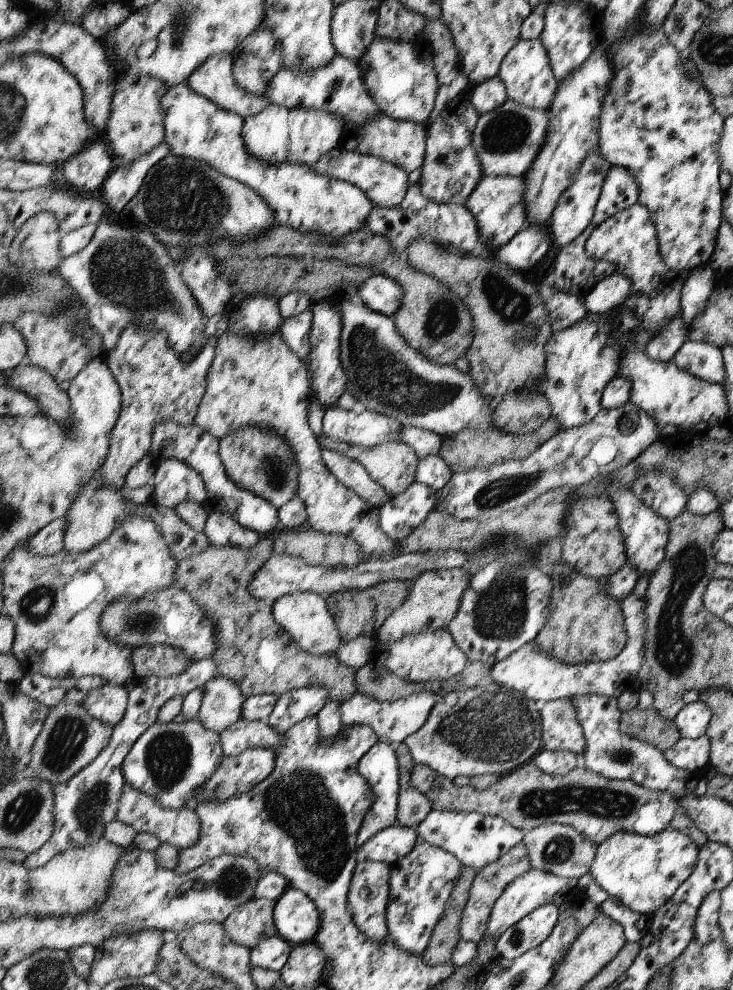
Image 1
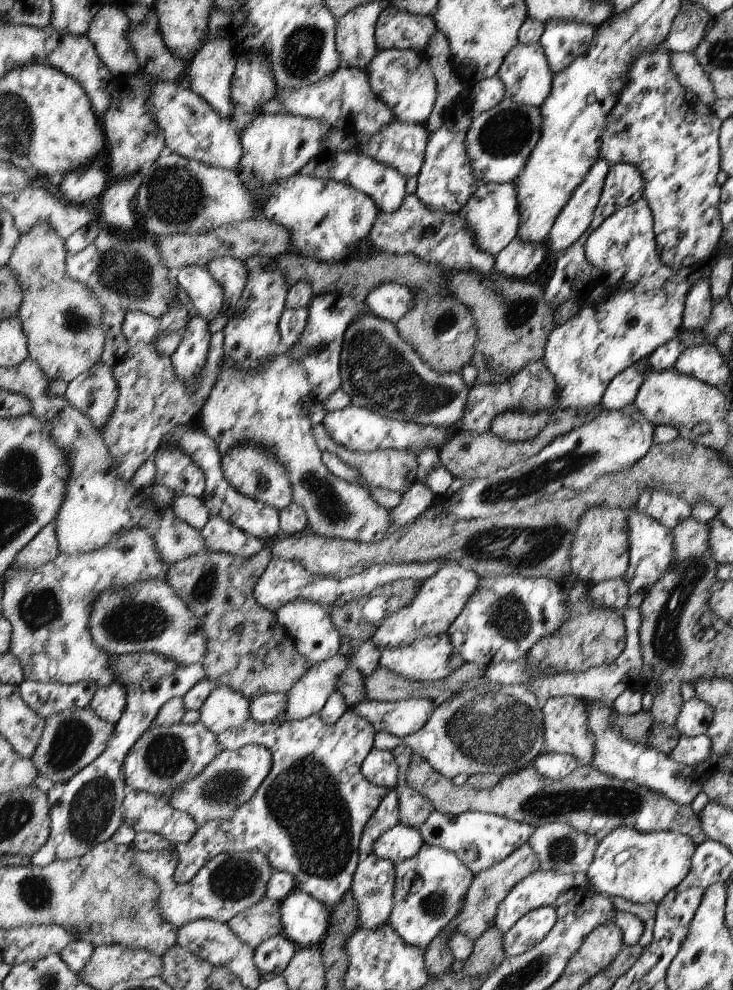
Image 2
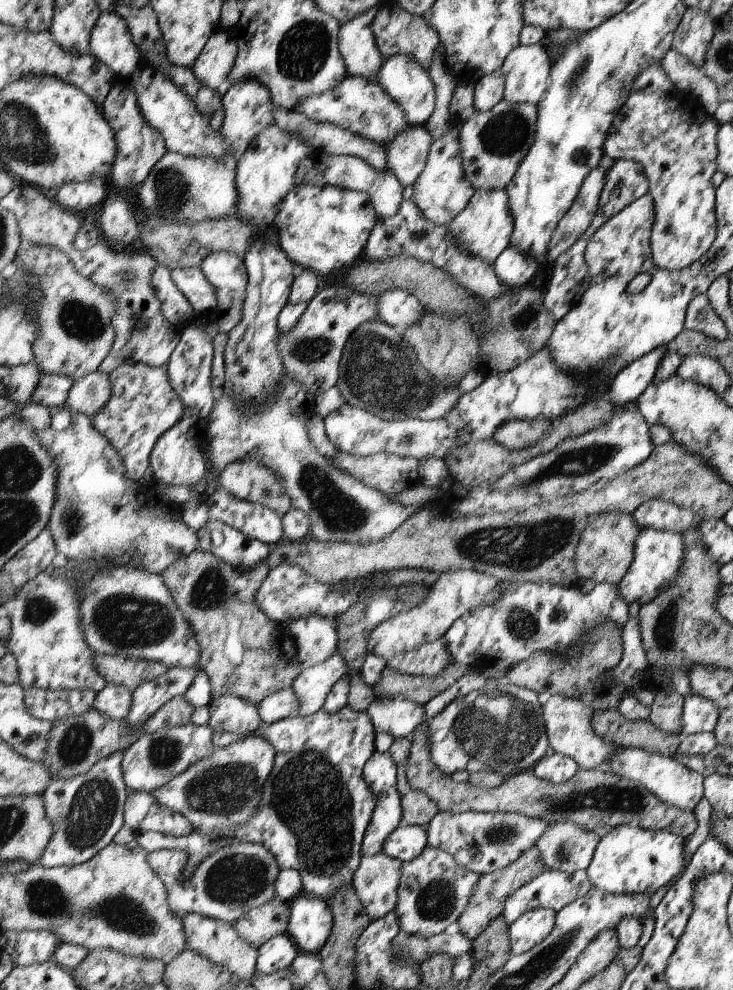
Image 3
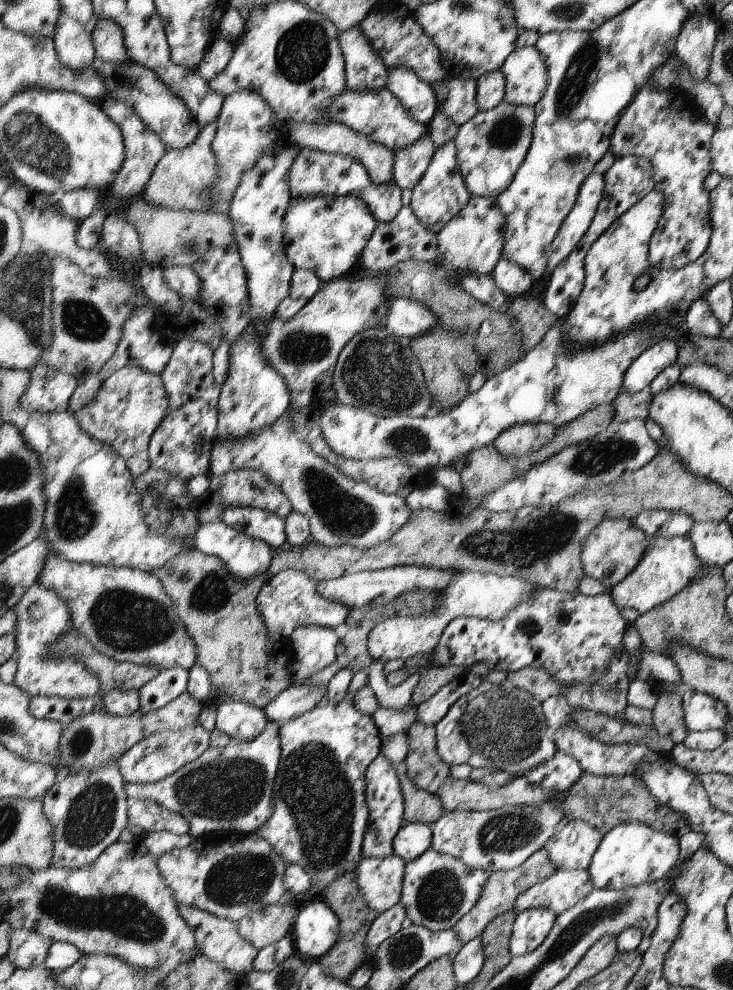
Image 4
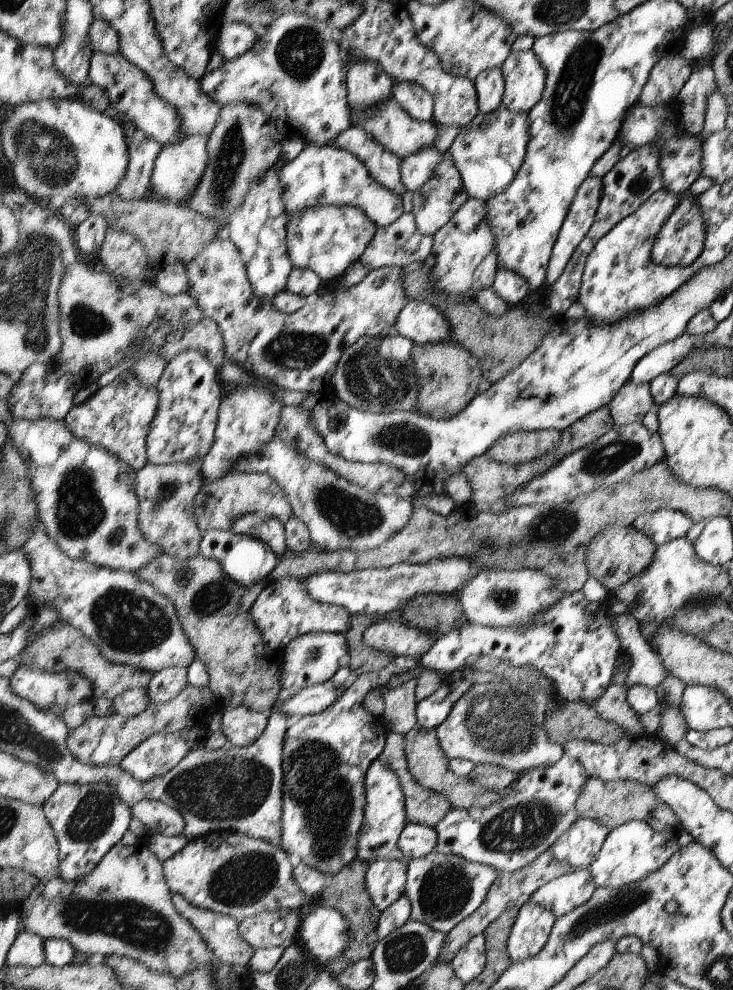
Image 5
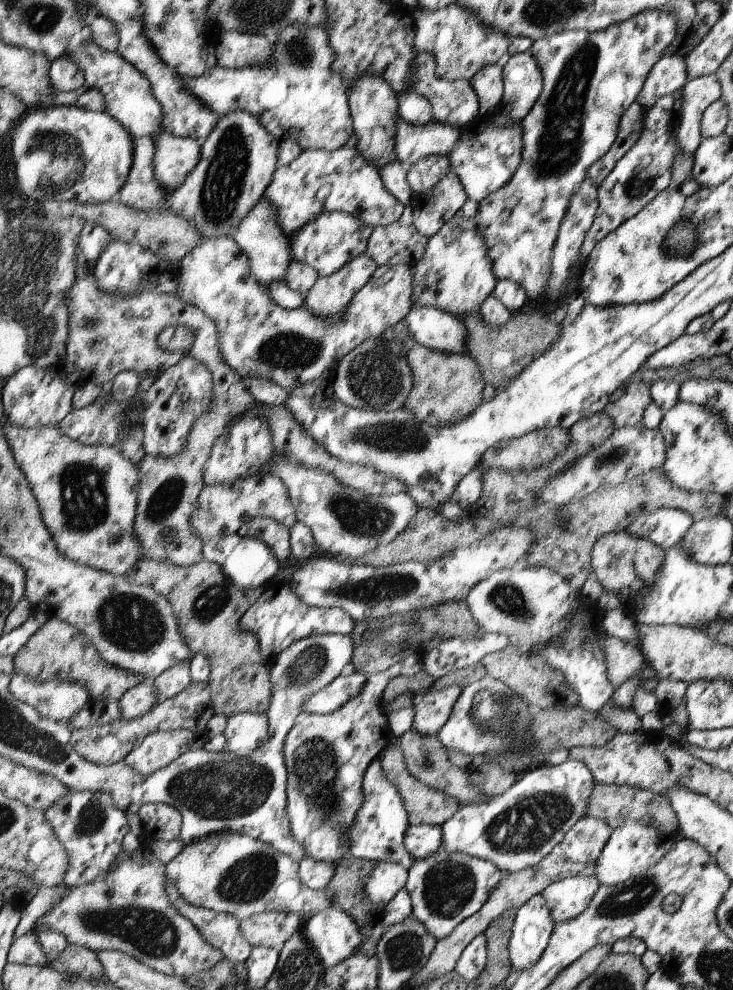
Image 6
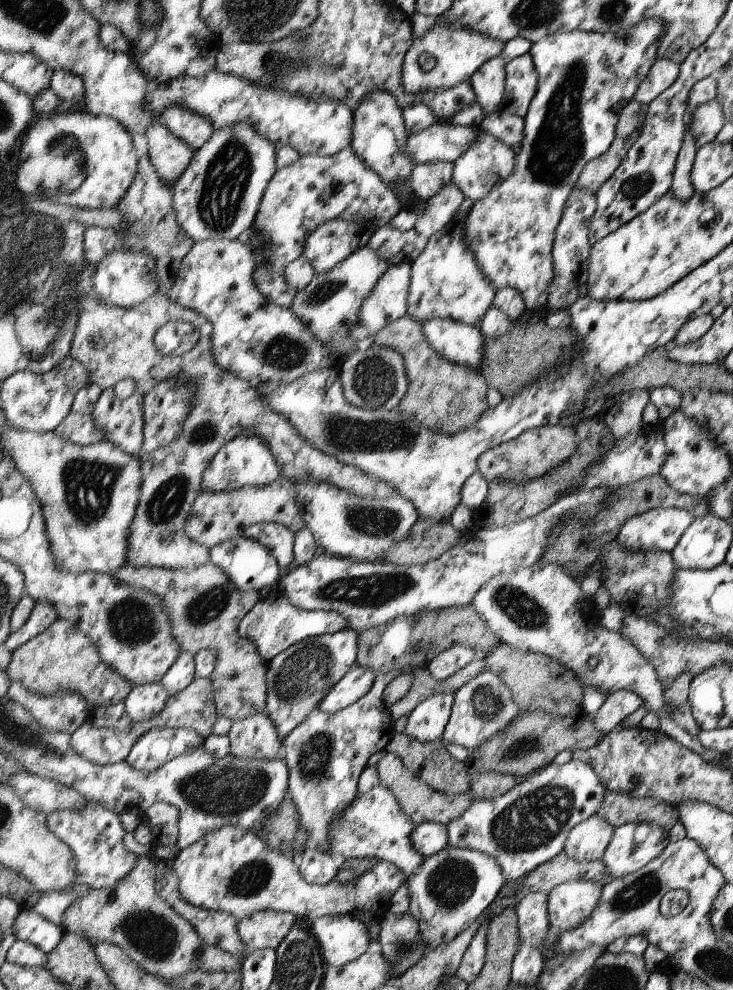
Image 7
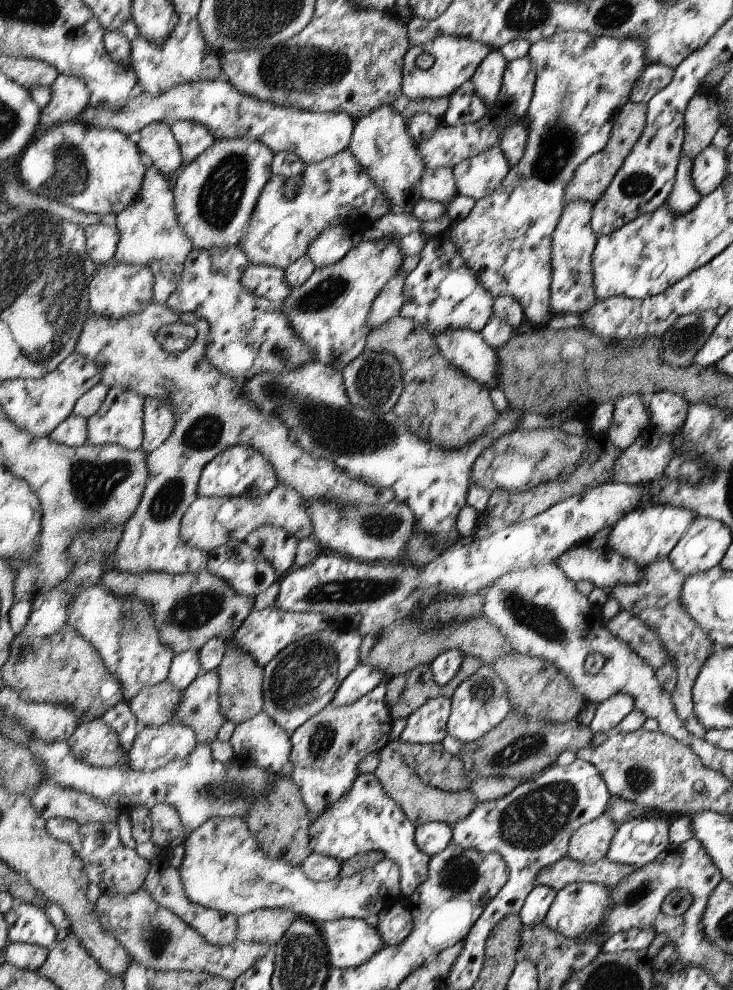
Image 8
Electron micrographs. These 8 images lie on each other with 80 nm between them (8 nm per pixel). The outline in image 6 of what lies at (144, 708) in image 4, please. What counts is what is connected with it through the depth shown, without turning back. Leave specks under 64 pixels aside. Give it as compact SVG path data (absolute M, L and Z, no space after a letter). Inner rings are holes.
M191 658L171 666L170 669L159 674L152 683L157 690L160 702L176 696L192 683Z

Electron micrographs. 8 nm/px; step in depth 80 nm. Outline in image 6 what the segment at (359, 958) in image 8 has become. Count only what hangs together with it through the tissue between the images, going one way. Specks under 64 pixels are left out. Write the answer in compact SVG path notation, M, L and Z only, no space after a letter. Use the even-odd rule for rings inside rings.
M332 906L310 917L304 928L304 938L317 950L324 969L356 956L364 942L360 926L344 909Z

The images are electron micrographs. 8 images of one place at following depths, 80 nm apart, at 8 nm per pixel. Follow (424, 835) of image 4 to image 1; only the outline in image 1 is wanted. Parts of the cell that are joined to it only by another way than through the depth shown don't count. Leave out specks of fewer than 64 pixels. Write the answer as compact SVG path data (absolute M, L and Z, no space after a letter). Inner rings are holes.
M394 824L382 833L375 834L364 844L359 849L359 859L382 861L393 865L410 854L419 842L419 833L415 828Z

